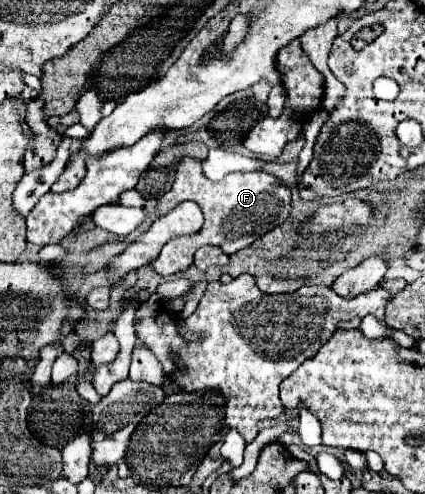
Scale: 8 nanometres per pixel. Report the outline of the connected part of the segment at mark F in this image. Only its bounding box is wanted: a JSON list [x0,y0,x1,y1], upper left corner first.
[152,159,290,275]

